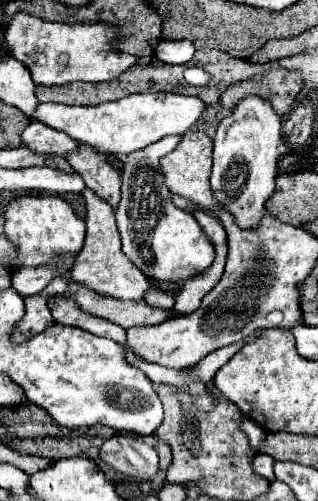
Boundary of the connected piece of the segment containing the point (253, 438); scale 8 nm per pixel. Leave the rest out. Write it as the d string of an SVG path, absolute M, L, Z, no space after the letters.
M245 418L245 420L243 420L243 424L241 424L241 430L243 430L243 432L249 436L251 448L253 448L253 450L257 450L259 442L263 440L263 434L265 434L265 430L263 430L259 424L255 424L253 420L249 420L249 418Z

